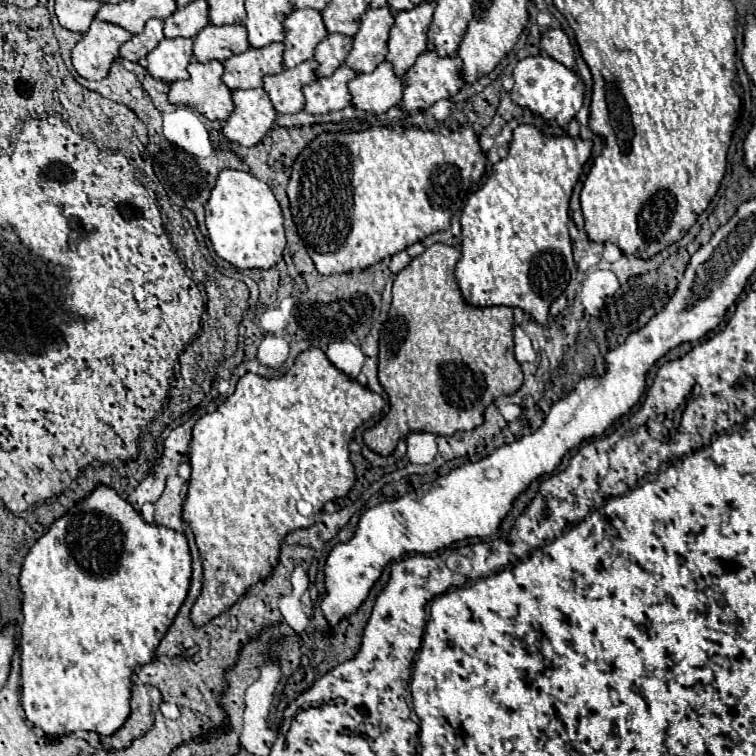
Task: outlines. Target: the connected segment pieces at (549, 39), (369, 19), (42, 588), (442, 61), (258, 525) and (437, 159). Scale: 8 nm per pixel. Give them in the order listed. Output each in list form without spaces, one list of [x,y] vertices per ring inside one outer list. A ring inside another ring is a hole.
[[[562,28],[556,30],[546,30],[542,36],[542,50],[552,56],[554,60],[562,62],[566,68],[576,68],[576,60],[574,60],[574,48],[570,44],[568,34]]]
[[[388,6],[366,10],[346,64],[356,72],[372,72],[380,62],[384,62],[384,54],[388,54],[388,30],[392,30],[392,22],[394,14]]]
[[[96,486],[88,498],[76,502],[62,518],[58,518],[50,530],[36,540],[36,544],[30,548],[28,556],[24,558],[22,572],[20,572],[20,588],[22,588],[22,632],[20,632],[20,652],[22,652],[22,708],[26,712],[26,720],[32,722],[36,728],[42,728],[50,738],[56,738],[60,734],[76,732],[76,730],[94,730],[98,734],[110,736],[114,734],[124,720],[130,714],[130,686],[132,686],[132,672],[138,666],[144,666],[152,662],[154,650],[158,648],[160,640],[164,638],[168,626],[174,622],[190,586],[190,574],[192,574],[192,556],[188,548],[188,540],[182,532],[172,530],[168,526],[148,524],[142,514],[124,500],[114,488],[110,486]]]
[[[426,50],[422,56],[418,56],[416,64],[404,74],[406,88],[404,88],[404,98],[402,98],[402,108],[408,112],[414,110],[428,110],[432,104],[436,104],[440,98],[456,96],[460,88],[464,86],[462,80],[462,62],[460,58],[454,56],[440,56],[436,50]]]
[[[310,346],[300,352],[294,366],[278,378],[262,378],[246,372],[238,380],[234,394],[228,396],[216,412],[196,422],[190,442],[192,476],[182,510],[184,520],[194,530],[204,566],[202,594],[192,606],[194,626],[204,626],[232,608],[252,584],[266,578],[278,564],[280,544],[288,532],[312,526],[328,500],[348,494],[354,484],[348,444],[354,430],[382,408],[384,400],[380,394],[338,370],[318,346]]]
[[[470,124],[460,126],[458,130],[422,130],[422,128],[406,128],[402,134],[396,132],[390,126],[370,126],[366,130],[344,130],[344,132],[334,132],[334,134],[320,134],[316,136],[302,152],[300,158],[296,158],[294,166],[292,166],[292,178],[288,184],[288,198],[290,198],[290,210],[292,210],[292,218],[298,226],[298,234],[302,236],[314,264],[316,270],[324,276],[328,274],[342,274],[342,272],[352,272],[352,270],[364,270],[384,258],[394,256],[396,252],[408,248],[410,244],[418,242],[418,238],[426,238],[428,234],[434,234],[438,230],[448,230],[450,228],[450,218],[456,210],[464,208],[464,202],[468,200],[470,192],[478,186],[482,174],[486,168],[486,154],[480,148],[480,138],[474,132],[474,128]]]

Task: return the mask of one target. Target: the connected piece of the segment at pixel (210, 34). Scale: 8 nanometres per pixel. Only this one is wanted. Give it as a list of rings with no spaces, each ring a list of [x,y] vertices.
[[[208,24],[198,32],[194,38],[194,58],[198,62],[208,60],[228,60],[230,56],[246,52],[248,46],[248,32],[244,24],[232,26],[212,26]]]

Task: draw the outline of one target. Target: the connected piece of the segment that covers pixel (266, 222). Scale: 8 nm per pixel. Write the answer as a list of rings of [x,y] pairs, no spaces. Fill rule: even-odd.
[[[244,170],[220,172],[206,204],[206,228],[214,252],[240,270],[272,268],[286,246],[284,216],[272,188]]]

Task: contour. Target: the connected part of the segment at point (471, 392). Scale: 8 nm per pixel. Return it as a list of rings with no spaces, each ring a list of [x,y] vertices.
[[[432,244],[424,254],[396,276],[392,288],[392,308],[380,332],[378,378],[390,398],[390,412],[364,432],[364,442],[378,454],[388,456],[398,440],[410,432],[426,430],[438,436],[452,436],[460,430],[474,430],[482,424],[482,412],[498,396],[516,392],[522,386],[522,368],[514,356],[514,316],[510,306],[478,308],[462,298],[454,276],[460,250],[446,244]]]

